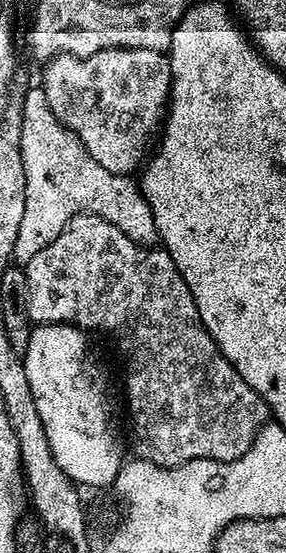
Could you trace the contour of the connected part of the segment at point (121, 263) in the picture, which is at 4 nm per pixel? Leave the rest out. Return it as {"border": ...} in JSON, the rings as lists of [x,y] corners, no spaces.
{"border":[[[75,215],[62,229],[62,233],[58,233],[58,237],[54,237],[54,241],[50,241],[50,245],[46,245],[46,249],[38,249],[38,253],[34,253],[34,257],[30,257],[30,261],[24,267],[26,281],[30,281],[28,315],[36,325],[70,323],[88,333],[101,331],[102,334],[109,335],[116,342],[116,347],[120,350],[120,359],[124,362],[124,395],[128,398],[128,415],[132,418],[130,451],[135,458],[145,459],[159,467],[177,467],[186,465],[195,459],[213,459],[229,463],[242,457],[242,453],[246,453],[246,449],[250,449],[254,437],[261,431],[265,423],[269,422],[268,406],[253,387],[246,385],[246,381],[242,381],[238,369],[234,369],[234,365],[230,365],[230,361],[226,361],[226,357],[218,349],[214,337],[210,337],[206,325],[202,325],[202,317],[198,317],[198,305],[194,305],[194,297],[190,293],[190,289],[186,289],[186,281],[182,281],[182,273],[178,273],[178,269],[167,251],[163,249],[155,251],[156,249],[152,245],[141,245],[130,241],[130,237],[126,237],[126,233],[122,233],[122,229],[114,229],[114,225],[110,225],[110,221],[102,221],[102,217]]]}

